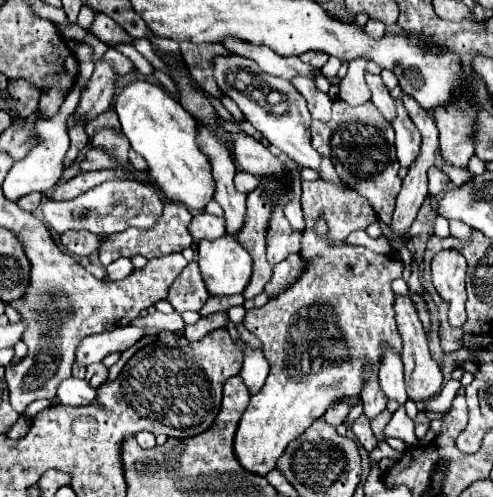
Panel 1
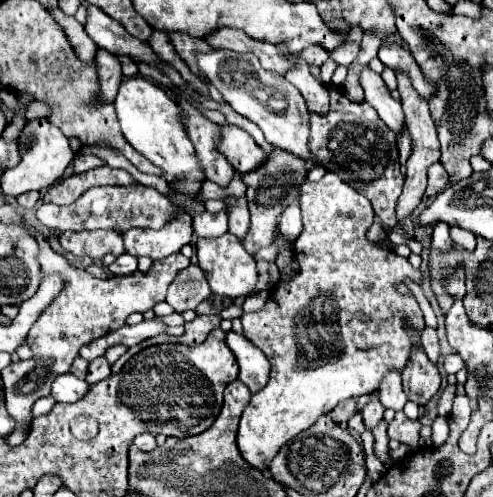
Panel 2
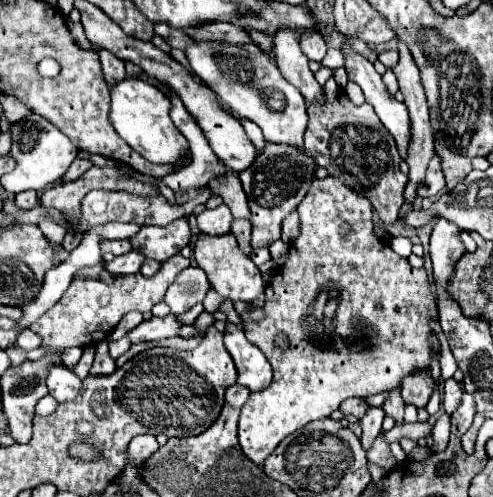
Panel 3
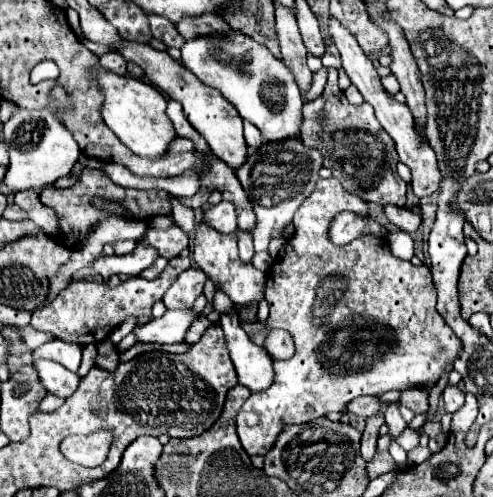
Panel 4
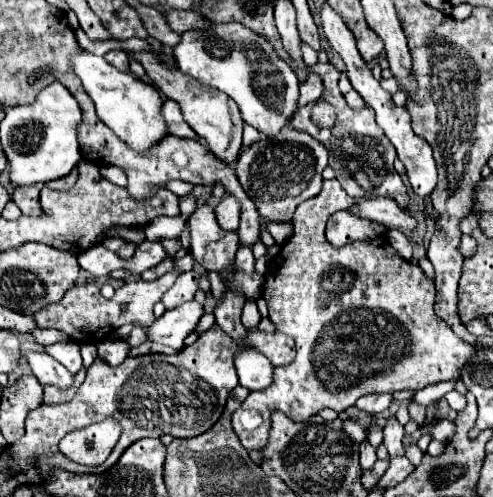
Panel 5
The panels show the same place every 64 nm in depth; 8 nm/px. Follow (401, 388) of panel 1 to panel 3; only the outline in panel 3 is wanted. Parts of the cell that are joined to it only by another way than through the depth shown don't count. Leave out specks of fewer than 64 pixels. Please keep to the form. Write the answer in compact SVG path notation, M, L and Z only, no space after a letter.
M392 388L392 390L388 392L384 404L382 404L384 412L390 414L396 422L402 420L402 416L404 416L404 406L406 406L406 404L404 404L404 400L402 400L402 396L400 396L400 388Z

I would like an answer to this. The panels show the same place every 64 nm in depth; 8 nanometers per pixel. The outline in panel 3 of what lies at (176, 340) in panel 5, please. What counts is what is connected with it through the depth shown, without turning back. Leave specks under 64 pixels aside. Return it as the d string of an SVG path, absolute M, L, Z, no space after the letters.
M170 314L164 318L156 318L152 316L150 320L144 320L142 324L138 324L136 328L132 328L126 338L130 340L130 344L138 344L138 342L150 342L150 340L162 340L162 338L170 338L178 334L178 328L182 324Z

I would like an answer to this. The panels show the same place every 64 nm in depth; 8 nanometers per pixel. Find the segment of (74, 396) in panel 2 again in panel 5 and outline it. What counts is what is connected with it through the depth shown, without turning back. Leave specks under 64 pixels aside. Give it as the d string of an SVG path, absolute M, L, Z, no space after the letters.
M34 350L34 352L28 352L26 358L30 362L32 374L40 380L42 386L52 384L52 386L56 386L60 390L66 390L66 388L70 388L74 384L74 374L70 374L60 362L56 362L48 354Z

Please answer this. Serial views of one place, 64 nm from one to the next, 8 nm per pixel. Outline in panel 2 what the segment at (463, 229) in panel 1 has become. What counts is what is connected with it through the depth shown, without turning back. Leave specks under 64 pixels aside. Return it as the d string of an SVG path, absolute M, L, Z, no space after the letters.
M452 226L452 228L450 228L450 236L452 236L452 240L454 240L456 244L464 246L466 250L474 250L474 246L476 246L476 236L474 236L472 232L468 232L468 230L458 228L458 226Z

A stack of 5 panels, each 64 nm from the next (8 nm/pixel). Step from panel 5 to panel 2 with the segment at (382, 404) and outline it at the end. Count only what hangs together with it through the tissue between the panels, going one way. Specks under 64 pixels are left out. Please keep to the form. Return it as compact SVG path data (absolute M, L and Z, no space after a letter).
M348 398L344 402L340 402L332 412L330 412L330 418L340 424L340 422L346 422L350 416L356 414L356 400L354 398Z

